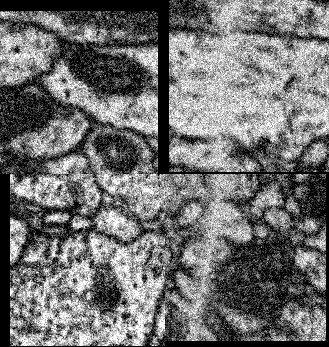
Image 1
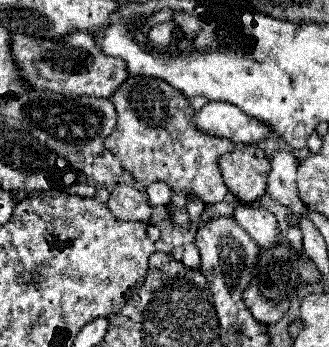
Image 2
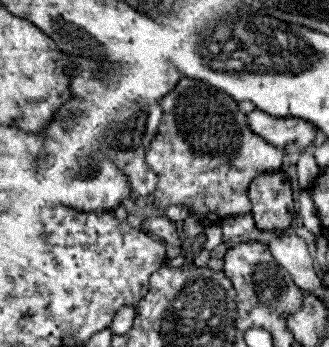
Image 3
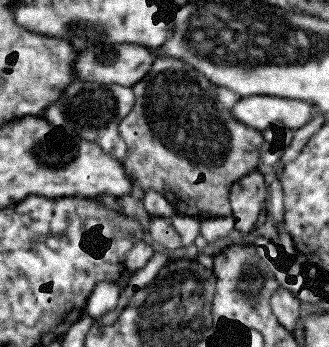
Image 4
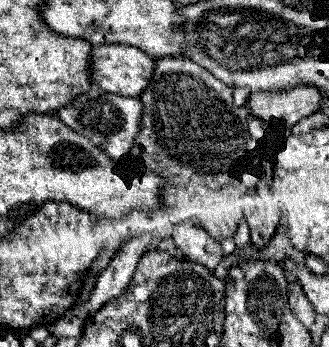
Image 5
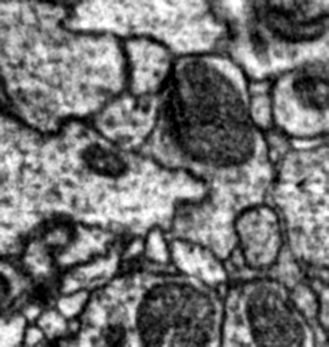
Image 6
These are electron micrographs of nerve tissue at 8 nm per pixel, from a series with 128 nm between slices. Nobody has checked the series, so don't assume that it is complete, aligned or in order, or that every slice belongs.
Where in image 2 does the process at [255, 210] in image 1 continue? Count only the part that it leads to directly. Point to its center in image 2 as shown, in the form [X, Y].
[282, 185]

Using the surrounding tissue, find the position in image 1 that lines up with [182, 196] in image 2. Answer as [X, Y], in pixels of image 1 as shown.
[171, 224]

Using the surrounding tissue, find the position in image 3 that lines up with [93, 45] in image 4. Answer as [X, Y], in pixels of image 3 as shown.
[122, 66]

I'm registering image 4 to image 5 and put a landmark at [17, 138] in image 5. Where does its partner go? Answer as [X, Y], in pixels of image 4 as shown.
[28, 140]

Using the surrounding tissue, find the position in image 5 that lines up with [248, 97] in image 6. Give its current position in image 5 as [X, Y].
[246, 100]

